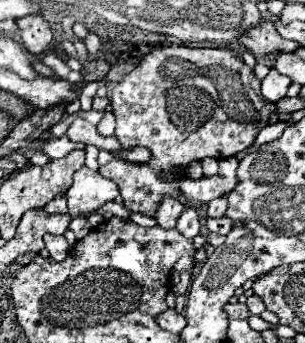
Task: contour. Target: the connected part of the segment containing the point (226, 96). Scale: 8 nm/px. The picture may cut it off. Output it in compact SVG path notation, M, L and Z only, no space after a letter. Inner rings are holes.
M166 46L166 48L158 48L158 50L152 50L150 54L146 54L146 56L140 60L140 64L112 88L110 106L112 106L112 112L114 112L114 116L116 116L116 138L118 138L118 142L122 144L122 148L140 146L142 140L144 140L144 148L148 148L152 156L150 156L150 160L144 162L144 164L128 164L128 162L122 162L122 160L112 160L112 162L108 162L106 166L100 168L100 174L102 174L104 178L114 180L114 182L118 184L120 196L124 198L124 206L126 206L130 212L140 212L140 214L150 216L150 218L156 214L156 210L158 210L158 206L162 204L162 198L164 198L164 196L172 196L174 200L180 200L182 190L180 190L178 178L182 178L182 176L186 174L188 166L190 166L194 160L202 160L202 158L216 158L216 160L220 160L220 158L232 158L232 156L236 156L238 152L242 152L242 150L246 150L248 146L252 146L252 142L254 142L254 138L258 136L258 132L260 132L264 126L270 124L270 114L276 112L276 104L270 104L270 102L266 102L266 100L262 98L262 94L260 94L260 80L254 76L254 70L252 70L250 66L246 66L246 64L244 64L238 56L234 56L230 50L224 50L224 48L188 48L188 46ZM150 112L152 112L158 120L162 120L162 122L150 122ZM162 174L172 174L172 176L176 176L176 178L170 180L170 182L166 182L166 180L162 180Z

